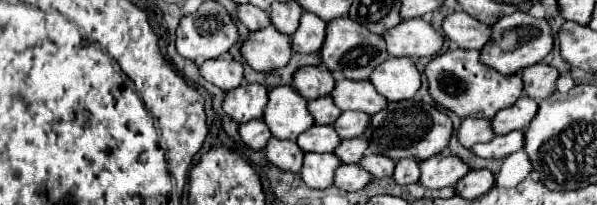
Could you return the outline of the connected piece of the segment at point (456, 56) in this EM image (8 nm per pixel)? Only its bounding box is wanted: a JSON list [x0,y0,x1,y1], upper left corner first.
[425,49,523,119]

